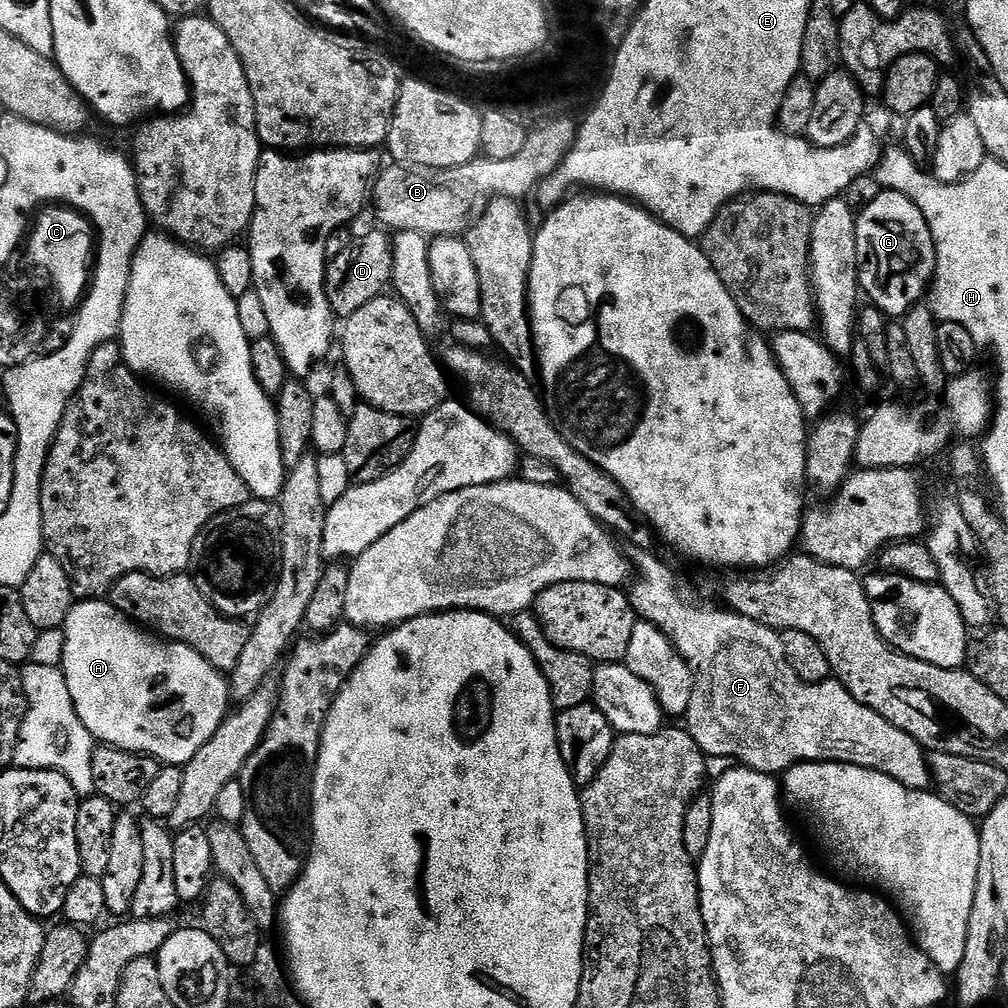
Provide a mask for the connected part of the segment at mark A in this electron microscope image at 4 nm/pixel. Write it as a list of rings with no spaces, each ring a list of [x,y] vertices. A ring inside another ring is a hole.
[[[84,598],[84,601],[73,603],[70,614],[64,623],[66,634],[66,650],[64,651],[64,662],[62,671],[66,678],[66,684],[70,686],[70,696],[74,698],[74,706],[78,710],[78,716],[92,734],[93,741],[100,744],[112,744],[115,748],[130,750],[131,752],[144,752],[148,756],[155,756],[157,760],[168,766],[183,766],[210,742],[210,738],[218,730],[218,726],[224,723],[229,715],[230,707],[230,684],[225,673],[215,668],[205,656],[195,652],[188,644],[177,644],[167,638],[161,638],[151,631],[145,630],[137,624],[132,617],[121,611],[116,604],[104,598]]]

